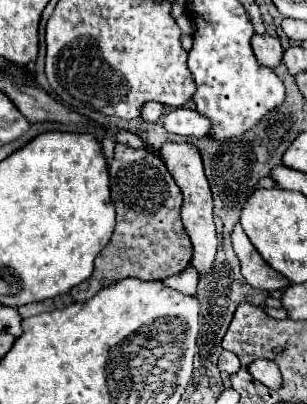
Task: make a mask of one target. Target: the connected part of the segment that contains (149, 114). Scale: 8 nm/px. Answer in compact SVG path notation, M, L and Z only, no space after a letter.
M147 102L143 108L141 108L141 118L147 120L147 122L157 122L165 112L165 106L163 104L157 104L157 102Z

